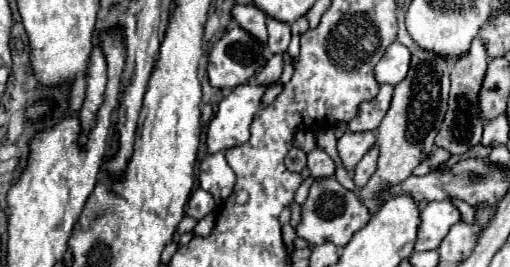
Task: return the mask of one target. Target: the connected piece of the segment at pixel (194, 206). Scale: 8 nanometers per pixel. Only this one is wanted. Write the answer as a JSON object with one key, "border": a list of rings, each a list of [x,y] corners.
{"border":[[[197,188],[191,198],[189,198],[189,204],[187,204],[187,216],[195,218],[195,220],[201,220],[203,216],[215,212],[215,200],[209,192]]]}

